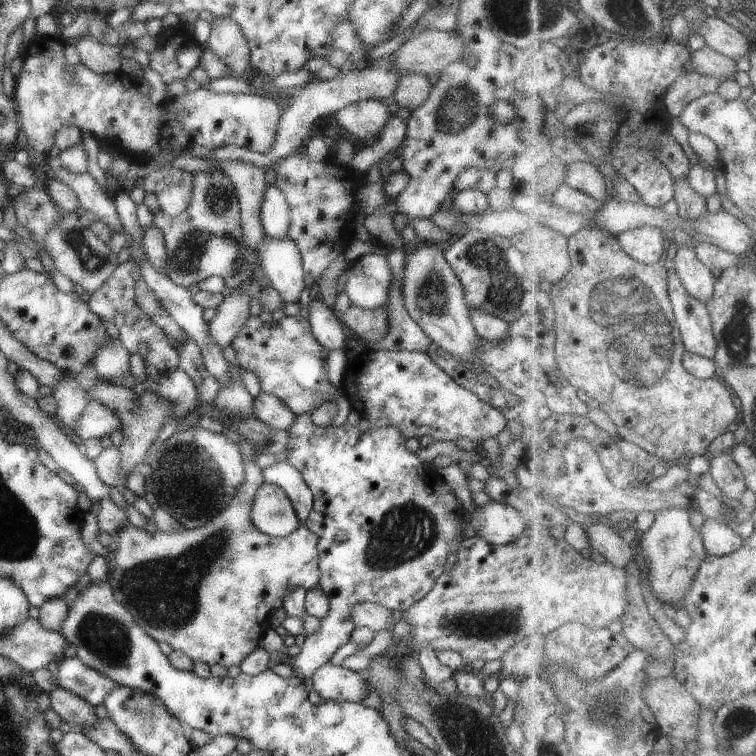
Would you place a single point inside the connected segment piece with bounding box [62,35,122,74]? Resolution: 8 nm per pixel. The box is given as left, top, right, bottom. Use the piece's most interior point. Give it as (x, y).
(95, 55)

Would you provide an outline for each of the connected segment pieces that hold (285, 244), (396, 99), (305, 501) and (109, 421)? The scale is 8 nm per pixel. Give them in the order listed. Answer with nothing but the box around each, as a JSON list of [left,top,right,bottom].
[[257,237,306,304],[391,74,431,112],[262,461,313,525],[71,402,121,442]]

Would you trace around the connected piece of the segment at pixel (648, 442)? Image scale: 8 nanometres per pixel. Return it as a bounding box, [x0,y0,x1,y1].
[553,227,740,467]

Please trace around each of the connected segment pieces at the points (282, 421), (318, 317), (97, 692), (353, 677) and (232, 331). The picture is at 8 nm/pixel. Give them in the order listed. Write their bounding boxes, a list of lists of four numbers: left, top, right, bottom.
[[252,393,296,431],[308,300,344,350],[54,658,120,706],[312,664,371,703],[208,288,251,348]]

